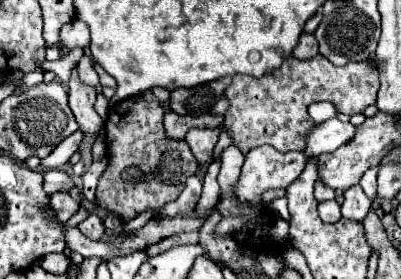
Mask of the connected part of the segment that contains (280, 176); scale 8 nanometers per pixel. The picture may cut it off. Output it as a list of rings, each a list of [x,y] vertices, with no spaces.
[[[262,145],[262,147],[250,151],[242,165],[240,179],[234,185],[234,193],[236,193],[238,201],[244,205],[250,205],[250,207],[262,205],[262,193],[268,189],[280,189],[280,187],[286,189],[302,173],[306,159],[308,159],[306,153],[280,153],[270,145]]]

